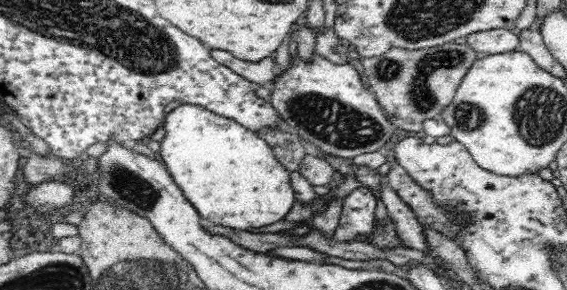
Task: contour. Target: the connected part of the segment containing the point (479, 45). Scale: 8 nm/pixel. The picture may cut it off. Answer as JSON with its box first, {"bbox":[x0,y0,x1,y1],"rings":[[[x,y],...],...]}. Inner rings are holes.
{"bbox":[461,29,518,56],"rings":[[[509,29],[474,32],[464,36],[461,42],[465,42],[475,52],[483,52],[486,56],[515,51],[518,45],[517,36]]]}

